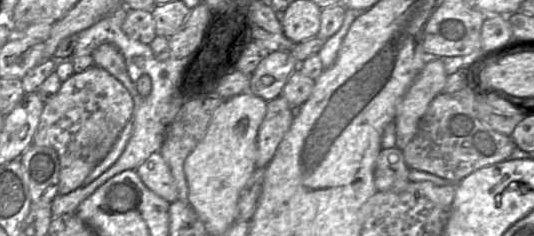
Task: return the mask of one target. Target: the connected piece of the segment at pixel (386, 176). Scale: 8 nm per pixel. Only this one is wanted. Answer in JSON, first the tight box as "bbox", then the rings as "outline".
{"bbox":[374,147,410,193],"outline":[[[397,147],[382,148],[374,171],[377,191],[395,193],[404,191],[410,183],[409,170],[402,150]]]}

